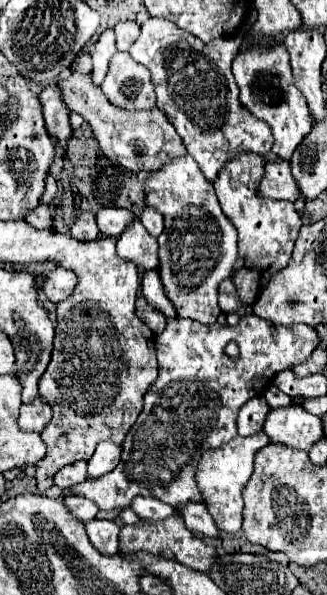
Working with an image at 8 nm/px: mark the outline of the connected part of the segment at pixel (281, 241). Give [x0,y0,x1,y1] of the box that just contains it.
[214,153,304,305]

